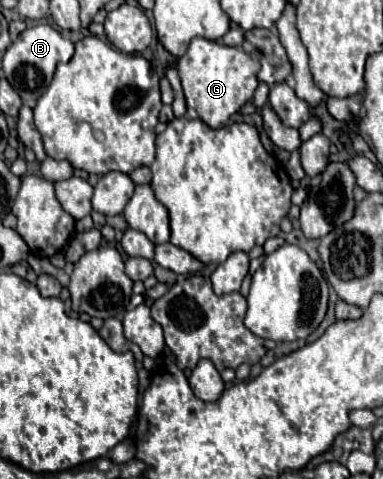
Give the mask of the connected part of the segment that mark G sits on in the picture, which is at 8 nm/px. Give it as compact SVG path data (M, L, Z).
M193 38L187 52L177 60L177 72L187 98L195 100L199 118L211 126L223 126L231 114L235 114L245 102L251 100L257 88L259 64L239 48L225 46L223 42L211 42L205 38Z

